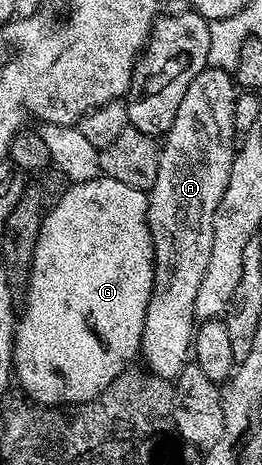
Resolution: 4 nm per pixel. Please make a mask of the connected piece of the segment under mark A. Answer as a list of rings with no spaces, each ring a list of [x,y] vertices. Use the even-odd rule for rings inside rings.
[[[208,66],[189,82],[185,98],[181,98],[181,106],[177,106],[177,118],[173,118],[173,126],[159,150],[157,182],[149,189],[147,225],[151,228],[155,251],[155,281],[145,310],[139,351],[146,371],[168,382],[178,378],[192,355],[192,337],[197,327],[193,302],[197,302],[197,290],[201,287],[201,278],[205,278],[205,266],[209,266],[209,253],[213,251],[213,214],[217,202],[221,202],[221,194],[225,194],[225,186],[229,186],[229,170],[237,151],[235,92],[236,82],[225,69]]]

